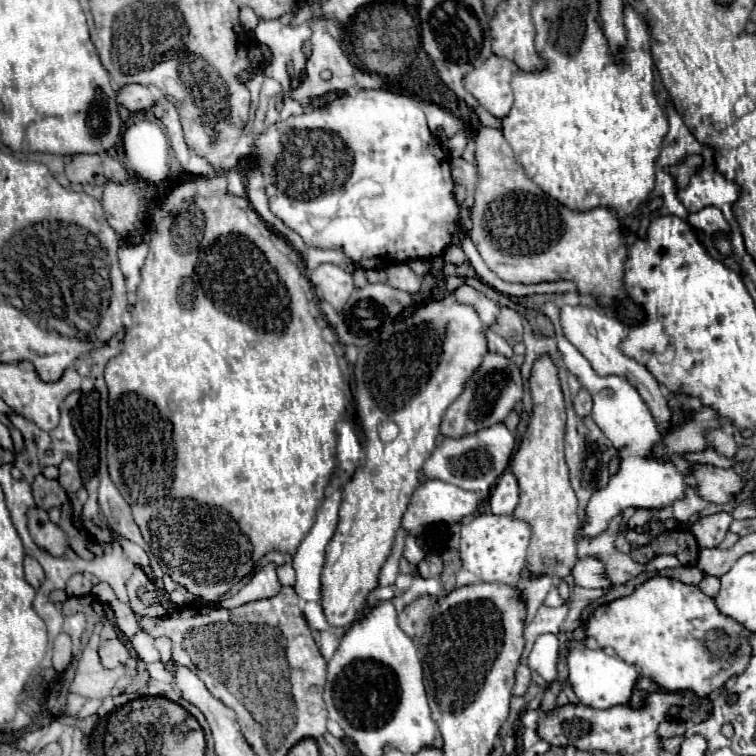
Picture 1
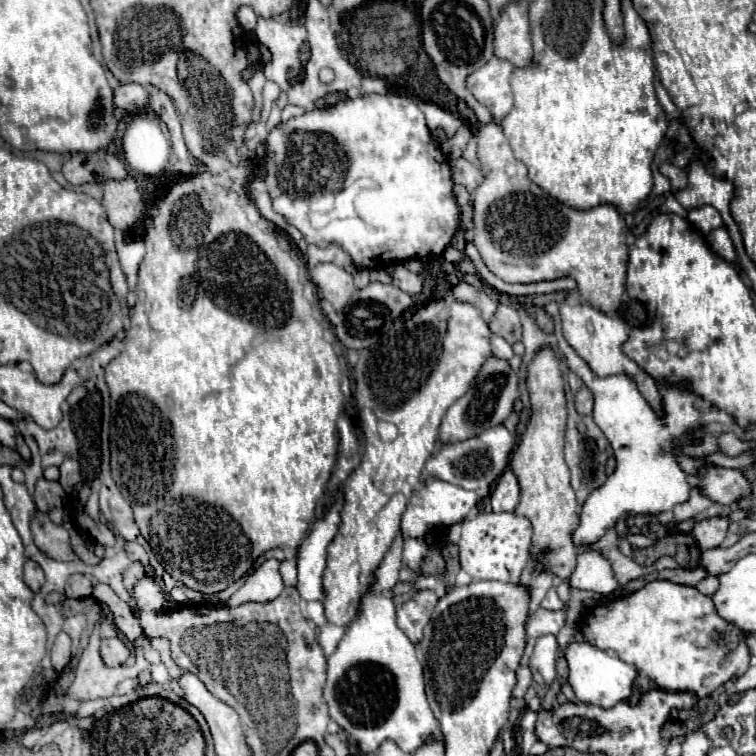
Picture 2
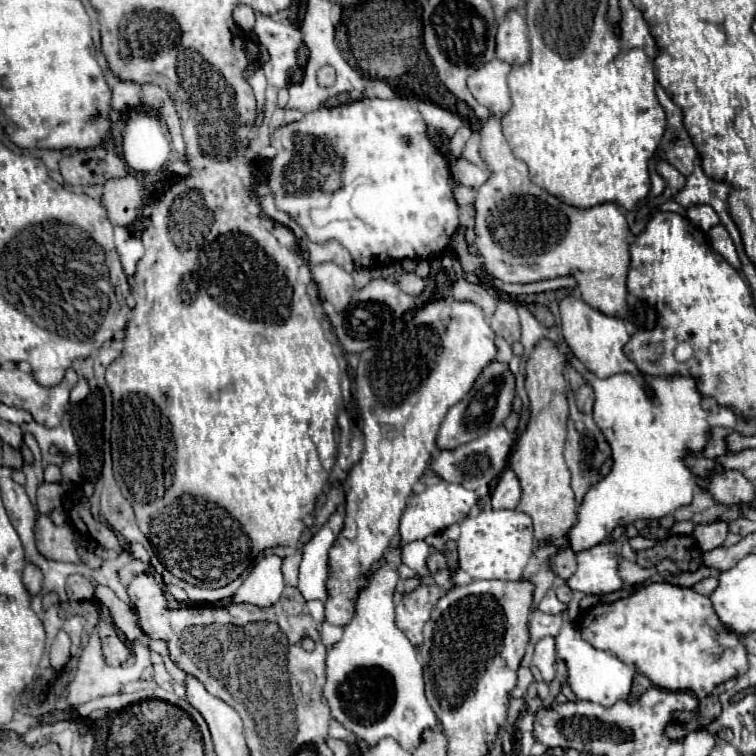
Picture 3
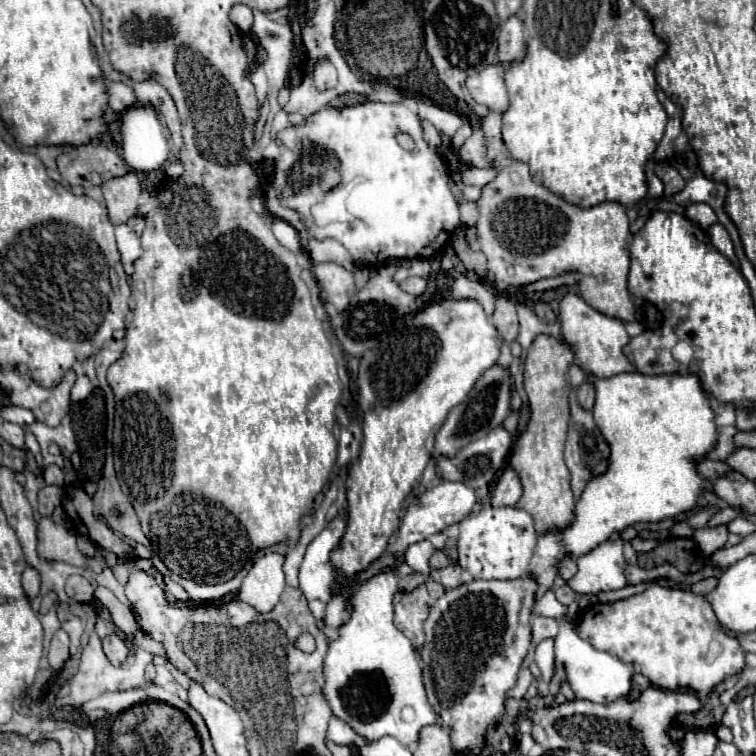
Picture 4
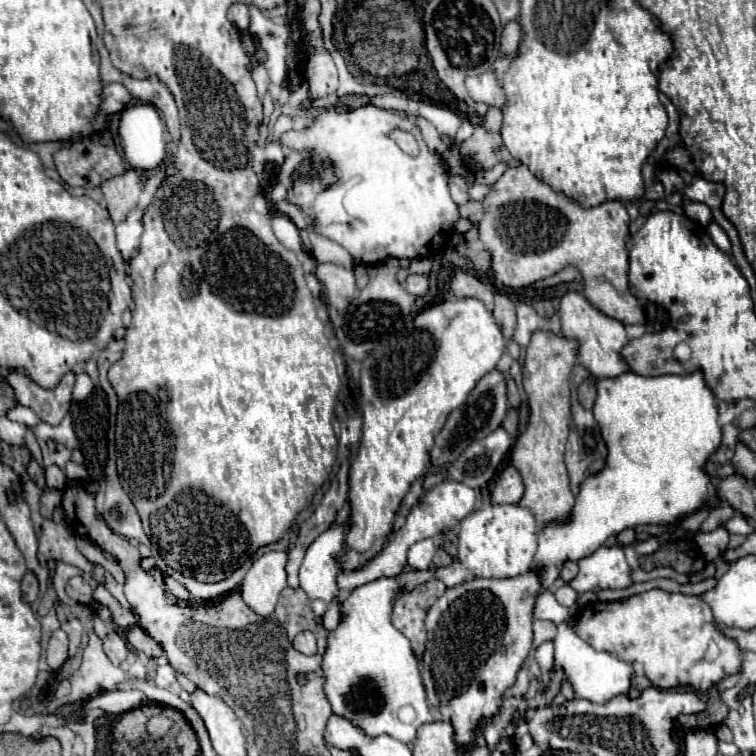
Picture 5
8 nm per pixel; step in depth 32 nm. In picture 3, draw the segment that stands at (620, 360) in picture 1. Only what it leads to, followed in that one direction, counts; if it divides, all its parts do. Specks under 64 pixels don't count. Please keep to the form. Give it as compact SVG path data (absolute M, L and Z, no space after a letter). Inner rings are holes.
M568 296L560 302L560 316L562 316L564 340L568 342L568 346L576 354L576 358L580 358L590 372L594 372L600 378L608 378L608 376L614 376L620 372L640 374L636 364L630 362L622 352L624 344L630 340L622 318L606 316L600 310L588 306L584 300L574 300L572 296Z

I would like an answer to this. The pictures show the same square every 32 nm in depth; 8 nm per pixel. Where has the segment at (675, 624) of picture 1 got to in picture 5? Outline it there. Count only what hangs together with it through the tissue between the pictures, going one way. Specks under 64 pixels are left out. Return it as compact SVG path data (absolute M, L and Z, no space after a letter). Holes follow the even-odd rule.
M652 588L622 602L594 602L582 608L576 634L596 650L616 654L624 662L640 662L644 676L658 688L692 686L702 694L722 678L740 672L742 652L714 622L710 606L700 596Z

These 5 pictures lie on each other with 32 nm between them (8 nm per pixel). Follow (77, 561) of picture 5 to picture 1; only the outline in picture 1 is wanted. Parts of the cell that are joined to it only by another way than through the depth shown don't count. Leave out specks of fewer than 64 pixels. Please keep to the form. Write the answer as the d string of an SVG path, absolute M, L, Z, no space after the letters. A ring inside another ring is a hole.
M32 506L28 512L26 512L26 518L28 518L28 530L34 538L34 542L48 550L50 554L54 556L64 556L68 554L70 546L68 546L68 540L66 540L66 534L54 524L50 522L46 510L38 508L38 506Z

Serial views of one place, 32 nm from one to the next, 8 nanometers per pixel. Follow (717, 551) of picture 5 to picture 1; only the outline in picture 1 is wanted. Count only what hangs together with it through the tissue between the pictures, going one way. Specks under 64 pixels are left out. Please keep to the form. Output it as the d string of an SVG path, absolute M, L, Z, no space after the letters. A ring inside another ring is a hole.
M716 512L716 514L696 520L690 526L690 532L696 536L700 548L714 548L724 540L732 520L734 518L730 512Z

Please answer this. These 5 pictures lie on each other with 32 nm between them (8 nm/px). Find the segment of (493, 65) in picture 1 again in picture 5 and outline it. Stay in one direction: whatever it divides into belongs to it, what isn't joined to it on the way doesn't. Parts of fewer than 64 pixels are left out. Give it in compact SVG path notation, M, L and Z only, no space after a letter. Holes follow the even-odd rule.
M486 70L478 76L470 76L466 80L466 88L476 102L482 102L500 110L506 106L506 94L494 70Z

